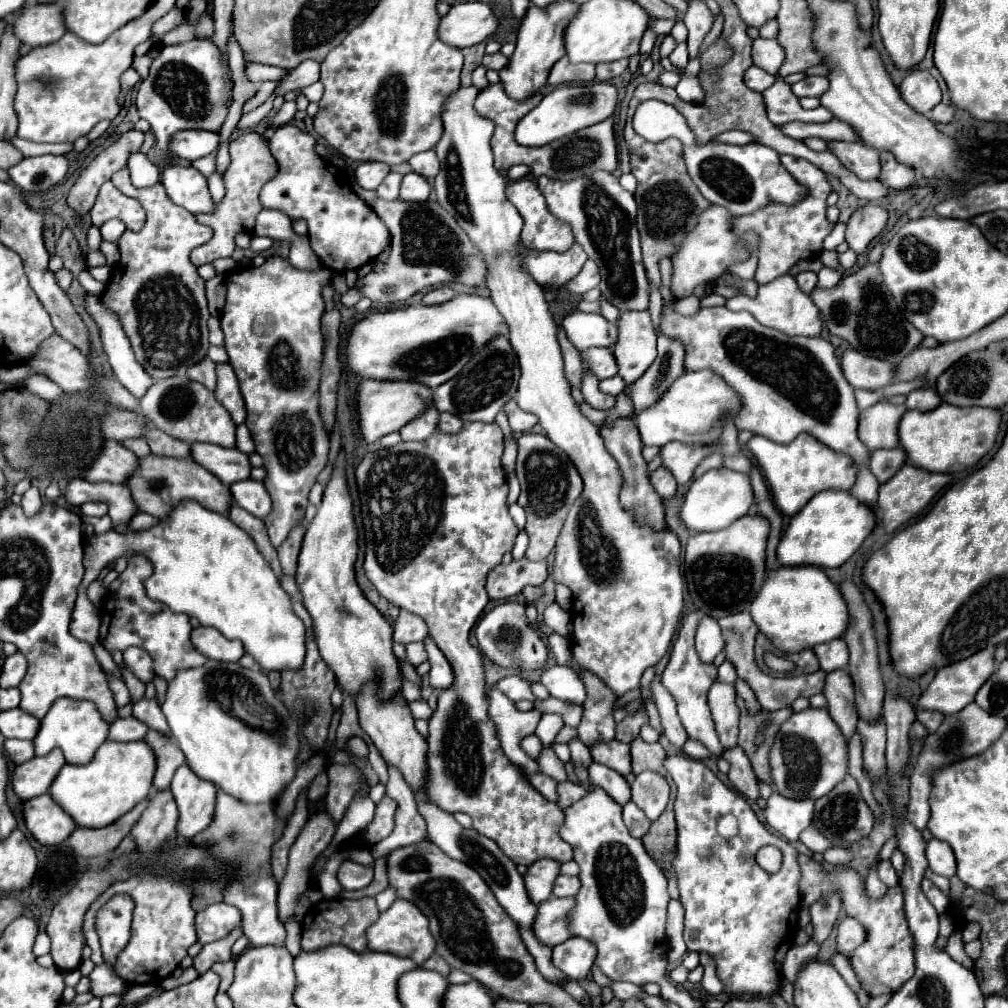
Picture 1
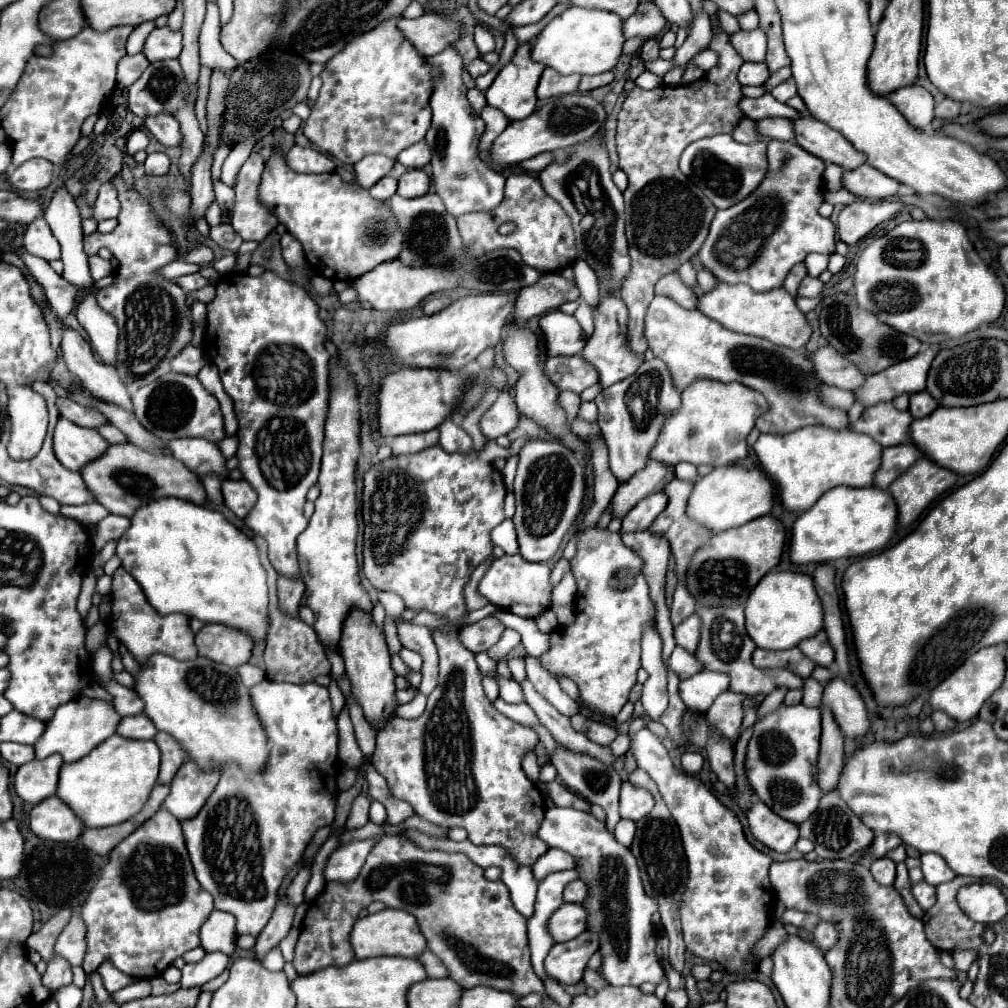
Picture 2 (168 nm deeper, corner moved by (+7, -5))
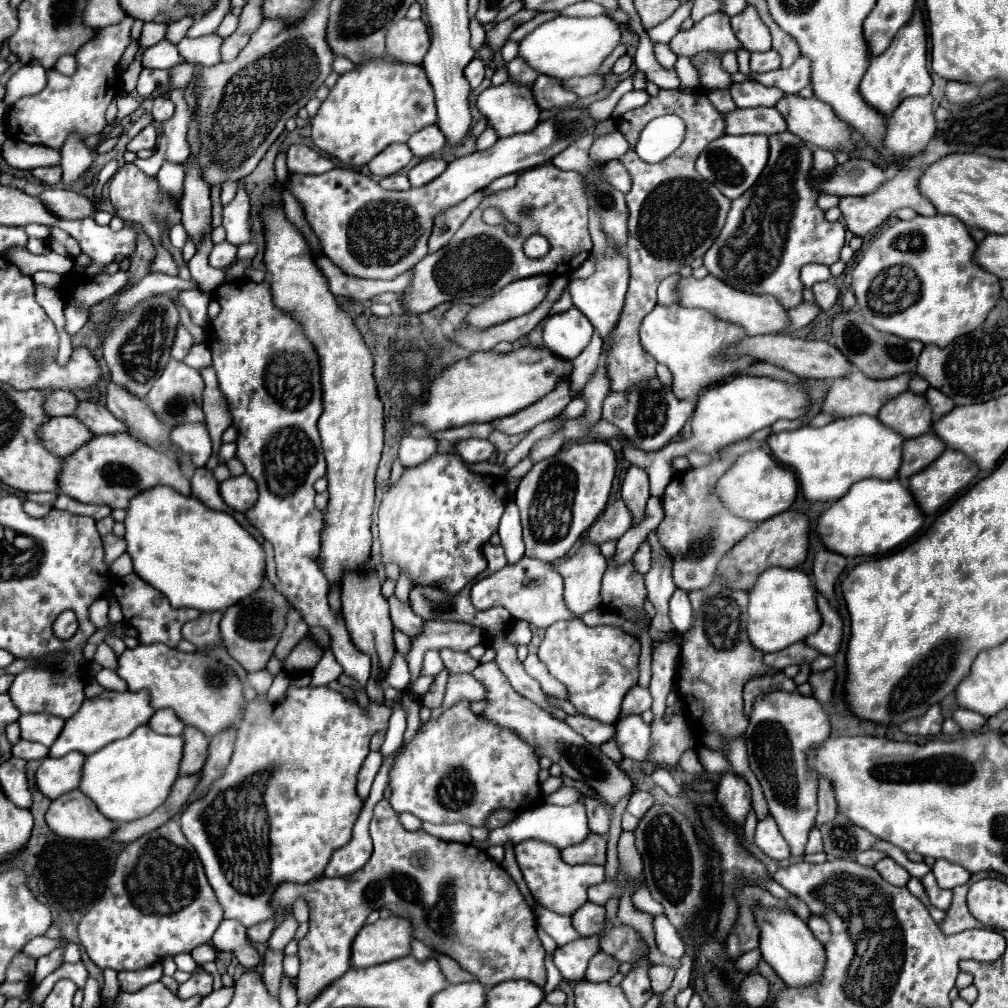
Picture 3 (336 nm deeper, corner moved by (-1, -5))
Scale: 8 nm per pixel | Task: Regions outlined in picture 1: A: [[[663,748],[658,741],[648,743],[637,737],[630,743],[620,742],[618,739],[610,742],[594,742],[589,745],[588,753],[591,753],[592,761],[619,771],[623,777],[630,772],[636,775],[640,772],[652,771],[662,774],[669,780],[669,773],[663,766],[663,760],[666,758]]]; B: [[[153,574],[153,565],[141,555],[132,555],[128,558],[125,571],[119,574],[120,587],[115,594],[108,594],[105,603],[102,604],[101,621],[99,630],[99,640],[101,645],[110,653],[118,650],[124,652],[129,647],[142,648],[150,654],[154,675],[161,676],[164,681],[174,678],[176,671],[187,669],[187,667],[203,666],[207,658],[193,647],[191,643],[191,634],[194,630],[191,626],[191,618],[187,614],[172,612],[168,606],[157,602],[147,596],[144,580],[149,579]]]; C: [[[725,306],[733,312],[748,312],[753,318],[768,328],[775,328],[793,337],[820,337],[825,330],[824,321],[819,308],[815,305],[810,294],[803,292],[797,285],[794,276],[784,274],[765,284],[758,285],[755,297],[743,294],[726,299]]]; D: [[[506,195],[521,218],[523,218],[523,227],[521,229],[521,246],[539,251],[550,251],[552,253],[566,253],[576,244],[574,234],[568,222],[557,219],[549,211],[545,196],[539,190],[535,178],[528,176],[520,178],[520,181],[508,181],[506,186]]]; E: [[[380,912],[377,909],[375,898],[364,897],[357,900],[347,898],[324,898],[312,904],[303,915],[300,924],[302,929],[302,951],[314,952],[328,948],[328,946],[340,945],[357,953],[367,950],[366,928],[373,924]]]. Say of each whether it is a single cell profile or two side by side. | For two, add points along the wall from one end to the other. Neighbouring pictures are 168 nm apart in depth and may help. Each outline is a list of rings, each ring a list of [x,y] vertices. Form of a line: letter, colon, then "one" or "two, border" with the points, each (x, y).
A: two, border (630, 743), (629, 751), (632, 771)
B: one
C: one
D: one
E: one

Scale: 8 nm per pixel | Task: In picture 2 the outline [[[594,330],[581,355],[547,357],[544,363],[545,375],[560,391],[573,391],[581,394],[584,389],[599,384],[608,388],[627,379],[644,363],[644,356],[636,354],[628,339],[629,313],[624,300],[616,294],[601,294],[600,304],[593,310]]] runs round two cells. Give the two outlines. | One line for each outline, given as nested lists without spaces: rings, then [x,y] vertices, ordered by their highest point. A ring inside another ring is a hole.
[[[601,294],[600,304],[593,310],[593,317],[594,330],[581,352],[581,358],[584,358],[589,366],[595,367],[599,386],[608,388],[633,375],[645,360],[643,355],[636,354],[630,347],[627,335],[629,313],[620,295]]]
[[[581,355],[547,357],[544,371],[560,391],[581,394],[598,383],[595,367],[589,366]]]

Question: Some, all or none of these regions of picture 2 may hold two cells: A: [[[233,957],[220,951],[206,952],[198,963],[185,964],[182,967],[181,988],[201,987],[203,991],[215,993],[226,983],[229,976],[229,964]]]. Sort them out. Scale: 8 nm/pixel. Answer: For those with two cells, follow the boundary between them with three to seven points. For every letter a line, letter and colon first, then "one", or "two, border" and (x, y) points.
A: two, border (228, 968), (222, 970), (201, 987)

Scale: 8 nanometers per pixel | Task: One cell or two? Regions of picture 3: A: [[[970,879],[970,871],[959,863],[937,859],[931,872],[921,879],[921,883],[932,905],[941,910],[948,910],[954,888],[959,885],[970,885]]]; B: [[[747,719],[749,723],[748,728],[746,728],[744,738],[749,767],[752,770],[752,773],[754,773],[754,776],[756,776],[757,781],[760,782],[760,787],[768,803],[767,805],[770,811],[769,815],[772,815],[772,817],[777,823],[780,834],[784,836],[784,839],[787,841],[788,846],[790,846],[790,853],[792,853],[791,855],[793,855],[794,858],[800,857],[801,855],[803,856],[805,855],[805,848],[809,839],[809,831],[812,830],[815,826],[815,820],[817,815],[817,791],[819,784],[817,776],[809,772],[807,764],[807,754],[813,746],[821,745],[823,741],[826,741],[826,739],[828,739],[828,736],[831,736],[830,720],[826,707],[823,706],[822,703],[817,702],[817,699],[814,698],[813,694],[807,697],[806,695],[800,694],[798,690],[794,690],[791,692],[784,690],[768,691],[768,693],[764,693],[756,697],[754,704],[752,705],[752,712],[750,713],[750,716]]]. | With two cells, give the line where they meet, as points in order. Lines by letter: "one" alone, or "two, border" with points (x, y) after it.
A: two, border (931, 871), (935, 881), (941, 888), (952, 890)
B: one

